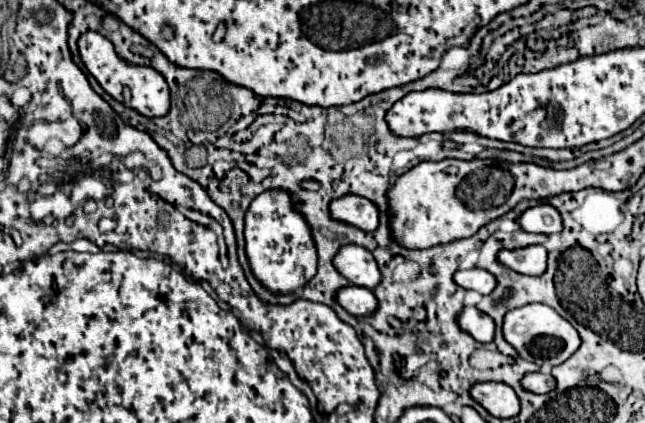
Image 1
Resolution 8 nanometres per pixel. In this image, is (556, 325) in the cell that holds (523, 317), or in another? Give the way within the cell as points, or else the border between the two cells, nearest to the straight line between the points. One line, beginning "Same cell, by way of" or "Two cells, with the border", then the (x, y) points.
Same cell, by way of (540, 323)

